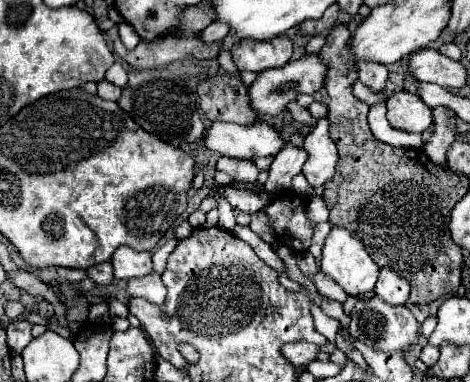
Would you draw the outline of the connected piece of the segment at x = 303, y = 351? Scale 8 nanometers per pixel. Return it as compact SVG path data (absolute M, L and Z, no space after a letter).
M292 342L282 348L282 354L286 354L286 358L294 366L308 366L310 362L314 362L318 358L320 346L308 344L308 342Z

